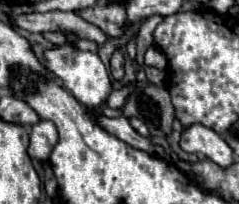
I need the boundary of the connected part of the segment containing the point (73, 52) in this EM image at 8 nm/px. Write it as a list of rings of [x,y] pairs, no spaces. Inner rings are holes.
[[[64,31],[66,35],[66,43],[64,45],[56,45],[52,49],[46,49],[44,51],[44,57],[42,57],[42,65],[46,67],[48,73],[52,73],[58,83],[68,89],[82,105],[86,107],[98,107],[112,91],[112,81],[108,77],[108,71],[102,63],[102,59],[98,57],[98,53],[92,53],[92,51],[82,51],[76,47],[76,43],[80,41],[80,37],[76,33],[70,33],[70,31]]]

